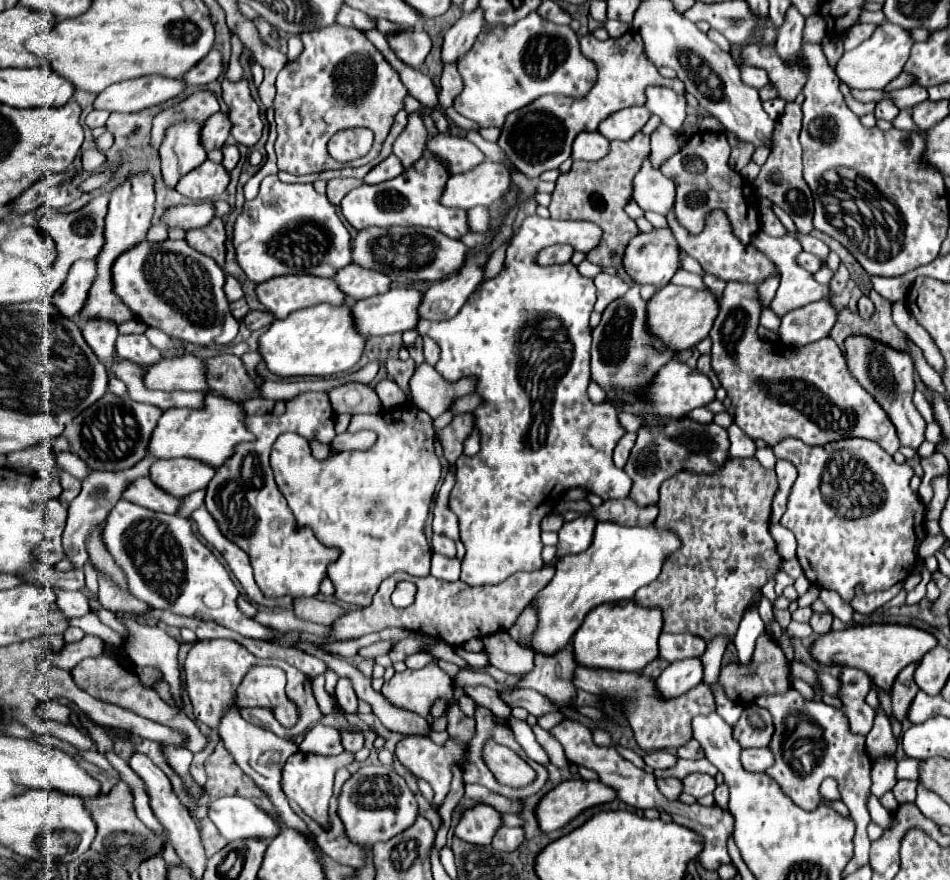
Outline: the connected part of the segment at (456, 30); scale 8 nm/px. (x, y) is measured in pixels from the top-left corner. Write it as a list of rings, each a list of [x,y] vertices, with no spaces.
[[[473,10],[471,14],[465,14],[457,20],[457,24],[445,34],[443,40],[443,52],[441,52],[441,62],[443,64],[457,64],[461,56],[469,52],[473,46],[477,34],[481,32],[483,16],[481,10]]]

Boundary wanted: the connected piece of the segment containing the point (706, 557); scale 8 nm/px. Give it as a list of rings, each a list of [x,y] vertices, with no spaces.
[[[729,458],[715,474],[693,474],[683,470],[661,484],[657,526],[673,526],[683,544],[679,552],[667,558],[661,576],[653,584],[637,590],[635,602],[649,608],[659,606],[663,610],[663,632],[687,632],[705,642],[715,636],[727,636],[727,640],[733,642],[745,610],[761,602],[761,588],[767,580],[775,578],[783,560],[769,534],[771,502],[775,494],[777,476],[773,470],[763,468],[757,458]]]

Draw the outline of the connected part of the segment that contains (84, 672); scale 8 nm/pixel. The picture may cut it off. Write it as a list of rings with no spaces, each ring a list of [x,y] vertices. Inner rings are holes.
[[[111,656],[85,658],[71,670],[71,676],[81,690],[85,690],[85,692],[103,700],[103,702],[127,708],[127,710],[131,710],[142,717],[185,731],[188,740],[187,749],[191,752],[200,752],[206,746],[208,739],[202,735],[196,724],[186,716],[183,710],[170,707],[155,690],[141,686],[138,677],[123,666],[119,666],[115,658],[111,658]]]

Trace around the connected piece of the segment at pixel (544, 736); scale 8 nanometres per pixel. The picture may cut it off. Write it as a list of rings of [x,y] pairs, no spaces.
[[[538,724],[532,727],[532,731],[536,737],[537,742],[539,742],[539,744],[547,752],[550,762],[553,765],[560,768],[560,765],[564,765],[564,761],[568,761],[563,748],[561,748],[561,744],[553,735],[551,735],[549,731],[542,729]]]

